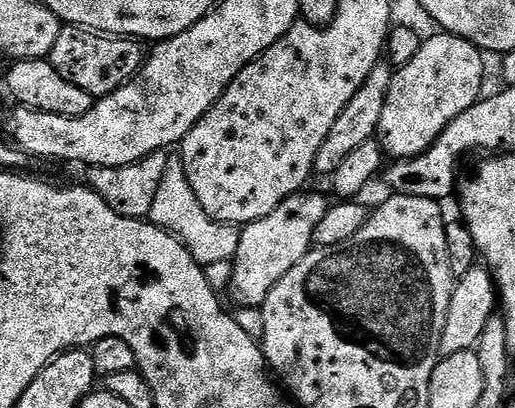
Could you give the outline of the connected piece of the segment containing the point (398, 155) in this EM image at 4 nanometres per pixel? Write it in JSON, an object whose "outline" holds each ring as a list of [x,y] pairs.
{"outline":[[[438,35],[431,36],[428,40],[426,37],[420,43],[417,54],[413,54],[410,62],[402,65],[391,77],[391,85],[385,98],[385,108],[381,110],[377,139],[380,148],[392,161],[408,160],[414,156],[420,156],[422,152],[428,152],[435,139],[449,126],[449,122],[465,114],[465,110],[472,108],[484,95],[484,53],[460,36]]]}

